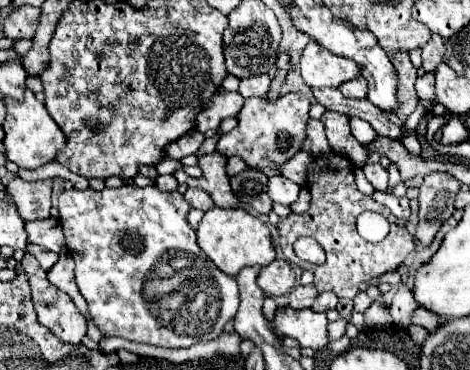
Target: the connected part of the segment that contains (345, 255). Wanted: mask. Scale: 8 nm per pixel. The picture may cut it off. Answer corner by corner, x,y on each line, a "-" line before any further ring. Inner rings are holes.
330,151
330,153
322,153
322,155
314,157
312,165
308,167
306,183
308,183
308,191
312,195
310,209
302,215
290,213
288,217
280,217
278,233
280,233
280,247
282,247
282,253
286,255
286,259
292,265
298,265
300,269
310,269
314,273
314,287
318,293
324,293
320,289
328,289
328,291
336,293
338,297
354,299
358,293
358,285
362,281
370,281
372,277
380,277
388,271
396,271
404,263
408,253
414,249
414,237
408,233
408,229
398,227
394,223
396,217
384,205
376,203
370,195
362,195
356,189
352,163
346,155
-
362,211
376,211
388,219
390,233
386,235
384,241
368,243
358,235
356,217
-
298,237
316,239
326,251
326,263
318,267
318,265
298,259
292,251
292,243
-
316,279
318,279
318,285
316,285

